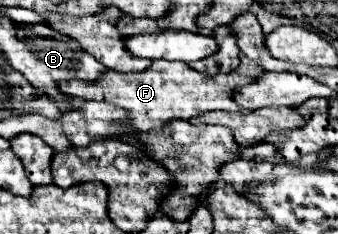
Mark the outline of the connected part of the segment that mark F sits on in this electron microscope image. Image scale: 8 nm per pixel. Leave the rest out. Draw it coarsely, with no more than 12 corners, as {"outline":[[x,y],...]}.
{"outline":[[152,60],[134,74],[64,80],[62,94],[106,100],[128,124],[240,110],[248,76],[204,76],[184,62]]}

